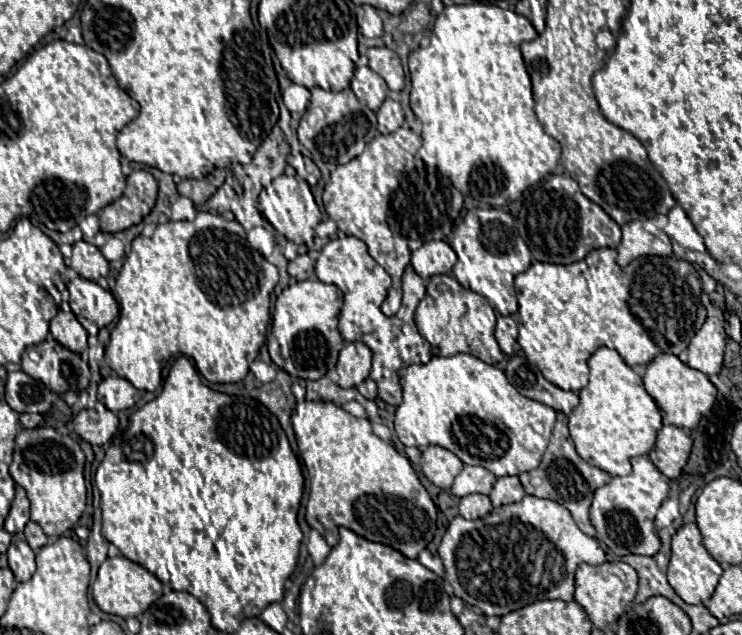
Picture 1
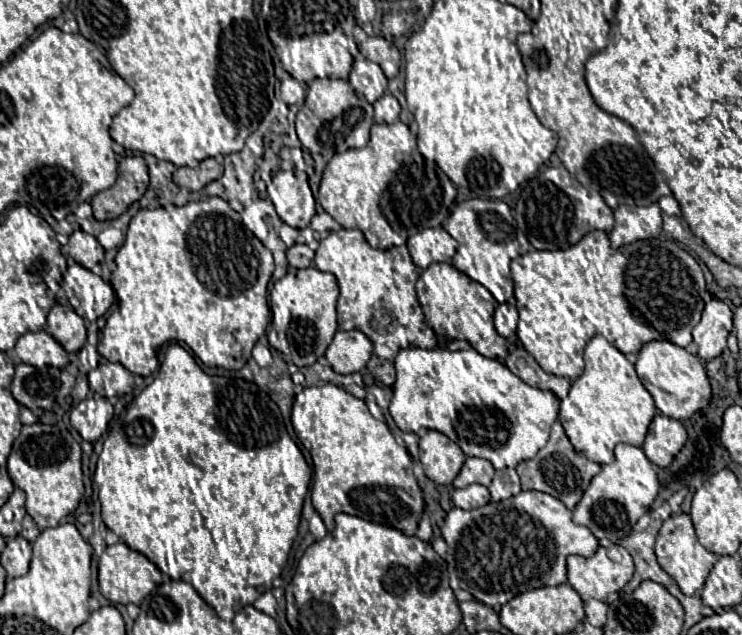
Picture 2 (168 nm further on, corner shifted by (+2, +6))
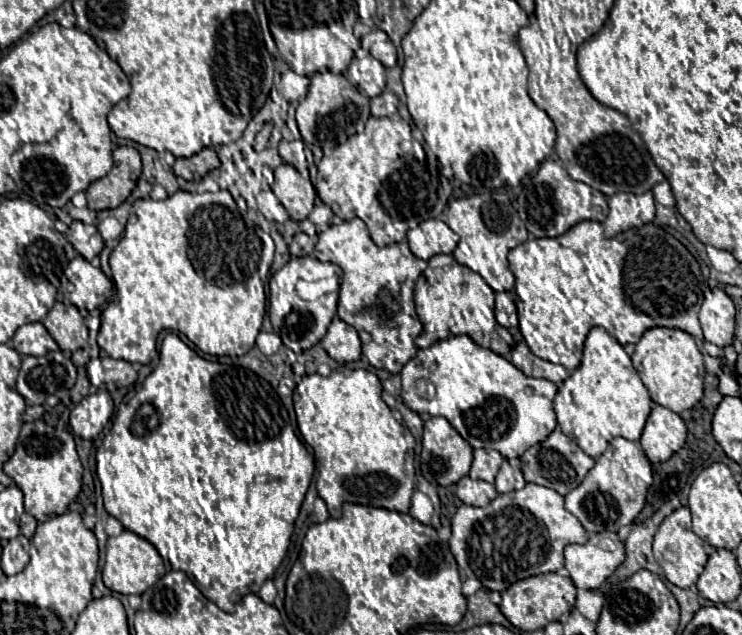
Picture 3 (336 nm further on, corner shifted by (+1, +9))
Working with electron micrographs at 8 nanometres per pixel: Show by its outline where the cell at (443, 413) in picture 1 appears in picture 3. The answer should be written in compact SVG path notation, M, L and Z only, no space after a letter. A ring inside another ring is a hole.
M455 335L447 341L437 341L427 349L419 349L417 355L401 369L401 379L401 399L407 409L417 415L429 413L431 417L445 417L471 447L491 447L499 451L503 459L521 457L529 447L545 441L547 435L557 427L553 411L553 399L557 395L555 383L523 375L507 359L493 353L491 349L479 347L467 335Z

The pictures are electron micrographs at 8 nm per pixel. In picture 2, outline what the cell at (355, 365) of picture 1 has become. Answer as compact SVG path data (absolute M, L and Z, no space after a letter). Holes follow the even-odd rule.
M338 330L326 350L326 360L338 374L352 374L366 368L372 356L372 342L360 330Z

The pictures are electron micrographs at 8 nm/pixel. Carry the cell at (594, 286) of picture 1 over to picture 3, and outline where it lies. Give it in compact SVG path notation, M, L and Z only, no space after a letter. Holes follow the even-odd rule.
M581 221L565 235L555 239L529 239L509 251L509 267L515 275L515 305L519 329L529 349L549 361L563 365L569 373L581 365L583 343L593 327L605 327L621 345L637 343L645 331L653 327L681 329L703 341L699 327L699 309L703 303L703 291L693 275L693 265L699 265L695 257L673 235L647 223L637 229L619 233L613 239L603 237L603 225L597 221Z

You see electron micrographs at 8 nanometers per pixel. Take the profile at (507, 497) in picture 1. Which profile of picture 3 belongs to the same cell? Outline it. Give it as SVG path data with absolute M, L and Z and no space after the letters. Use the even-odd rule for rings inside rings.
M505 461L495 477L495 489L497 493L509 493L509 491L517 491L525 487L523 481L523 473L521 473L521 465L519 461Z

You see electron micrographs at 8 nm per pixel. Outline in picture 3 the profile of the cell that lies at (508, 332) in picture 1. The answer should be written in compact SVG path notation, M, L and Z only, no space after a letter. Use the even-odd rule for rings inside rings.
M511 292L496 293L495 318L505 328L518 325L517 308Z

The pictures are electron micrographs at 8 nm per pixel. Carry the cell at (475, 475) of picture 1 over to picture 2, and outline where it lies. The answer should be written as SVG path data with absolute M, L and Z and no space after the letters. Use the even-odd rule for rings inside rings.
M466 458L460 474L456 476L456 480L452 484L456 488L468 486L468 484L490 486L492 478L494 478L494 466L488 460L484 460L484 458Z

